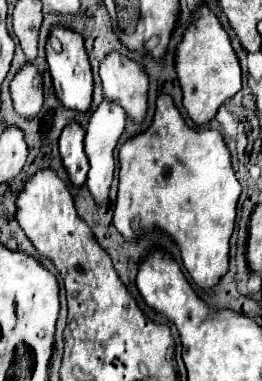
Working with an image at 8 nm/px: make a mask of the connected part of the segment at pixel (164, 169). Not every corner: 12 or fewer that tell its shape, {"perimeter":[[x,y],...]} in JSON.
{"perimeter":[[159,94],[119,148],[113,222],[171,234],[195,284],[229,266],[241,184],[221,132]]}

